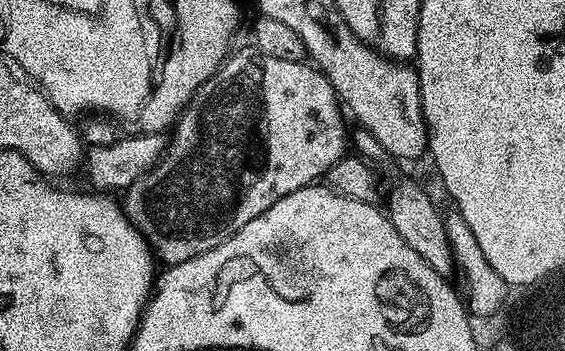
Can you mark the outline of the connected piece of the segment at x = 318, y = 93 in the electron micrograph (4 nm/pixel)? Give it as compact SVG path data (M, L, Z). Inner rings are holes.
M257 49L249 50L235 50L218 68L215 75L208 77L208 81L204 81L200 85L200 89L196 89L194 97L188 101L188 105L178 116L178 122L169 132L166 150L163 151L154 168L145 175L141 175L132 186L125 188L126 218L142 232L147 243L150 244L151 251L161 262L163 259L163 264L183 263L192 257L200 257L200 253L208 253L208 249L216 249L228 237L232 237L237 231L244 229L244 225L248 225L254 217L260 217L260 213L264 213L264 209L268 209L273 203L280 201L280 197L284 197L288 193L296 193L296 189L301 187L317 184L326 176L328 169L332 169L332 165L336 165L336 161L340 161L342 156L347 154L346 123L342 120L344 111L340 106L338 95L332 89L326 76L309 62L279 61L276 57L263 55Z

